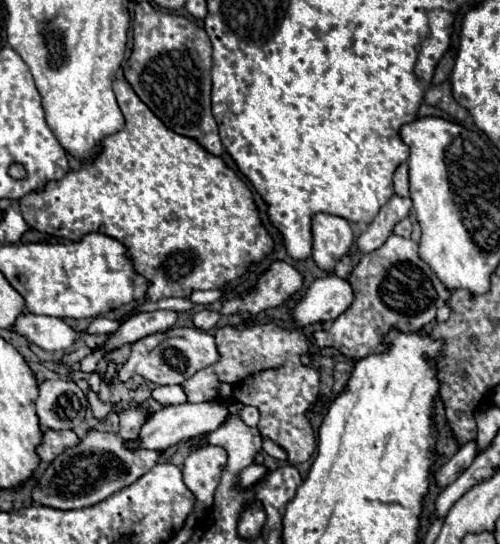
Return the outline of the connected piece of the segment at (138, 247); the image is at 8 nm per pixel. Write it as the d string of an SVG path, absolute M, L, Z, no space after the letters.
M115 79L113 91L127 121L123 131L103 139L103 151L93 163L83 163L79 171L69 171L61 181L49 181L41 191L23 197L19 203L27 225L69 241L79 241L91 231L121 241L129 249L135 269L151 281L149 301L167 297L189 299L197 289L219 289L245 275L251 263L259 263L273 253L275 241L263 227L253 193L245 181L201 143L167 129L153 111L147 111L147 105L125 79Z

